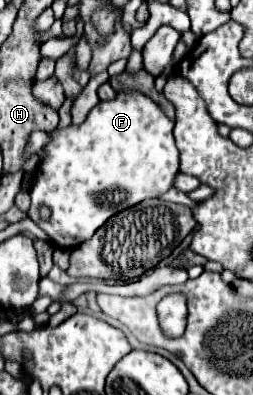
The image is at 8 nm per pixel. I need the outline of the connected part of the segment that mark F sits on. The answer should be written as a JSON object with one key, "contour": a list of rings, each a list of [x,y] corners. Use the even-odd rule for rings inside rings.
{"contour":[[[123,91],[123,93],[119,93],[113,101],[101,101],[101,103],[97,103],[97,105],[89,111],[87,119],[85,119],[81,125],[69,125],[67,129],[53,131],[51,137],[53,137],[51,143],[45,145],[45,149],[47,149],[47,159],[41,161],[41,165],[39,165],[39,169],[37,169],[37,175],[35,175],[35,181],[33,181],[33,189],[31,189],[31,209],[29,209],[27,215],[51,237],[53,245],[55,245],[55,247],[61,247],[61,249],[73,249],[73,247],[77,247],[79,243],[87,241],[89,237],[93,237],[93,233],[95,233],[109,217],[113,217],[113,215],[119,213],[121,209],[133,207],[133,205],[141,203],[143,199],[151,199],[151,197],[163,195],[165,191],[169,191],[169,189],[173,187],[173,179],[175,179],[175,175],[179,173],[179,151],[177,151],[175,139],[173,139],[173,121],[169,121],[169,119],[165,117],[165,113],[163,113],[149,97],[145,97],[145,95],[137,93],[137,91]],[[41,207],[49,207],[49,209],[51,209],[51,217],[49,217],[49,219],[43,219],[43,217],[39,215],[39,209],[41,209]]]}

